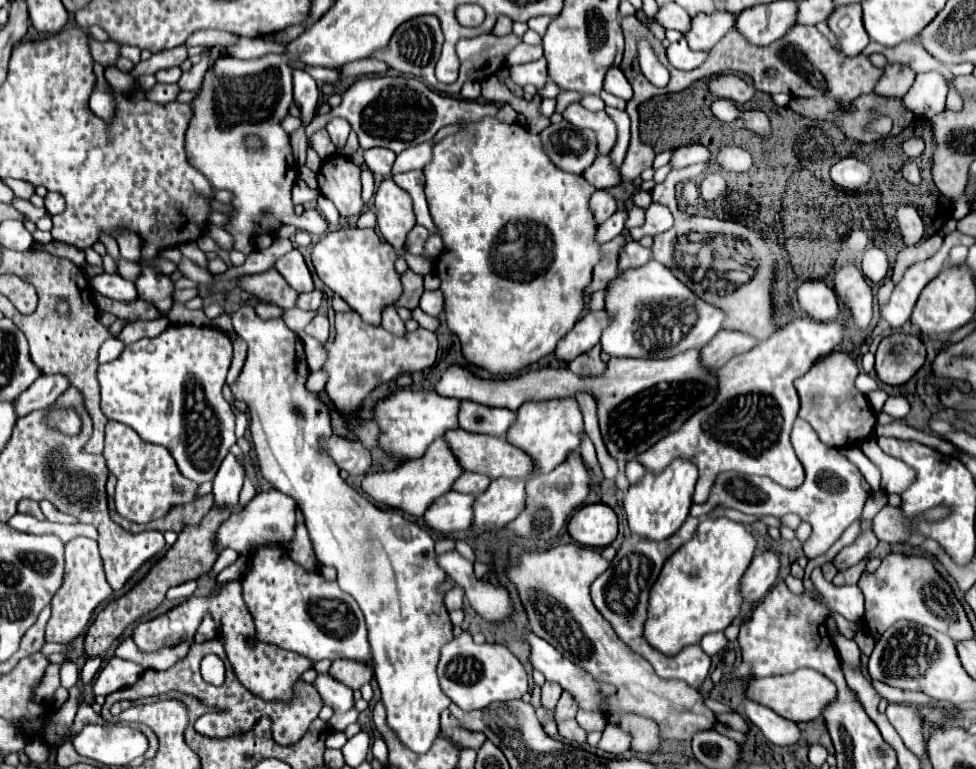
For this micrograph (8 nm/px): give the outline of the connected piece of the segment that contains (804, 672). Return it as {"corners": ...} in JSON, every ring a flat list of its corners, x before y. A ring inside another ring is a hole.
{"corners":[[797,669,787,675,775,675,775,677,763,677,763,679,755,677,755,681,747,685,745,693,749,699,771,707,775,713,795,723,813,721,821,717,823,709,827,709,837,699,837,687,815,669]]}

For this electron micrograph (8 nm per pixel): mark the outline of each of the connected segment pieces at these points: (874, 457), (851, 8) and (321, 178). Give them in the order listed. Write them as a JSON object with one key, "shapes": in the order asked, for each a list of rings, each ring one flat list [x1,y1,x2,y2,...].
{"shapes":[[[877,439,863,441,861,450,881,471,881,487,885,493,901,493,915,480,915,471,901,460,884,453]],[[847,5,839,7,831,17,831,31,837,35,841,51,847,57,859,55,869,43,869,37,861,21,861,13,861,5]],[[341,155,325,159,317,173,317,181,321,193,335,203,341,217,353,217,361,213,363,201,359,167,353,161]]]}

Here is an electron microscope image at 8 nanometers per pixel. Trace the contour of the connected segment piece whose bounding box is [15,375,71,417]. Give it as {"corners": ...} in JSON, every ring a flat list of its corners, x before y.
{"corners":[[41,375,25,393,15,399,15,411,19,417,51,407,61,393,69,389,69,379,61,375]]}

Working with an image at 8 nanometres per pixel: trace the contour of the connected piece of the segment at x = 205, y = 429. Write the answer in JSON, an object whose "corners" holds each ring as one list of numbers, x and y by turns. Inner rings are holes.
{"corners":[[169,325,159,337,139,339,125,347,121,357,99,367,97,377,101,385,101,409,107,419,121,421,137,431,147,443,157,443,169,449,183,477,197,485,213,481,221,461,229,453,235,437,235,415,229,401,223,397,225,377,231,365,233,349,229,337,213,327]]}

